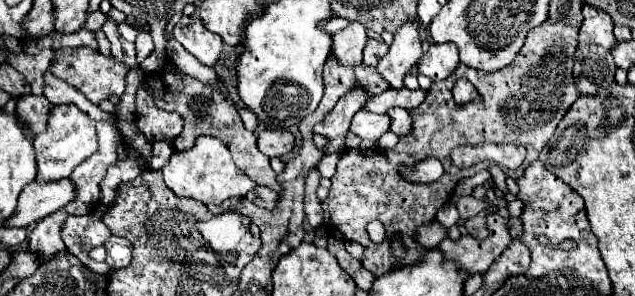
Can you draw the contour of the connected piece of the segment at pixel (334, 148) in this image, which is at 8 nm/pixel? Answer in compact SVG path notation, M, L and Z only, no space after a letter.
M363 88L351 90L351 94L341 96L339 104L335 104L335 108L325 116L325 120L315 126L313 134L321 134L327 138L323 154L345 150L345 136L347 136L351 118L355 116L355 112L365 108L369 98L371 98L371 94L363 92Z

